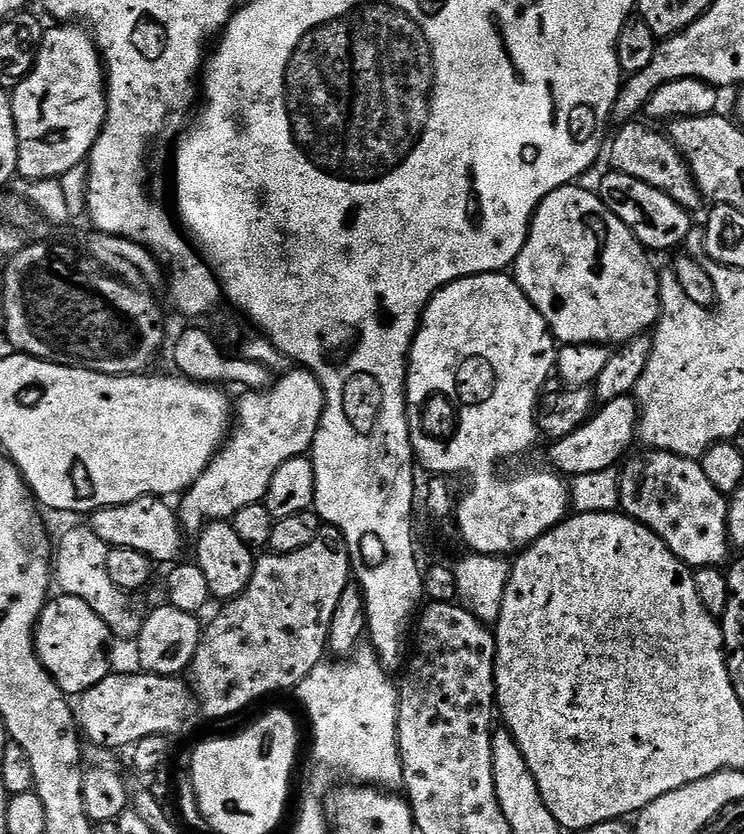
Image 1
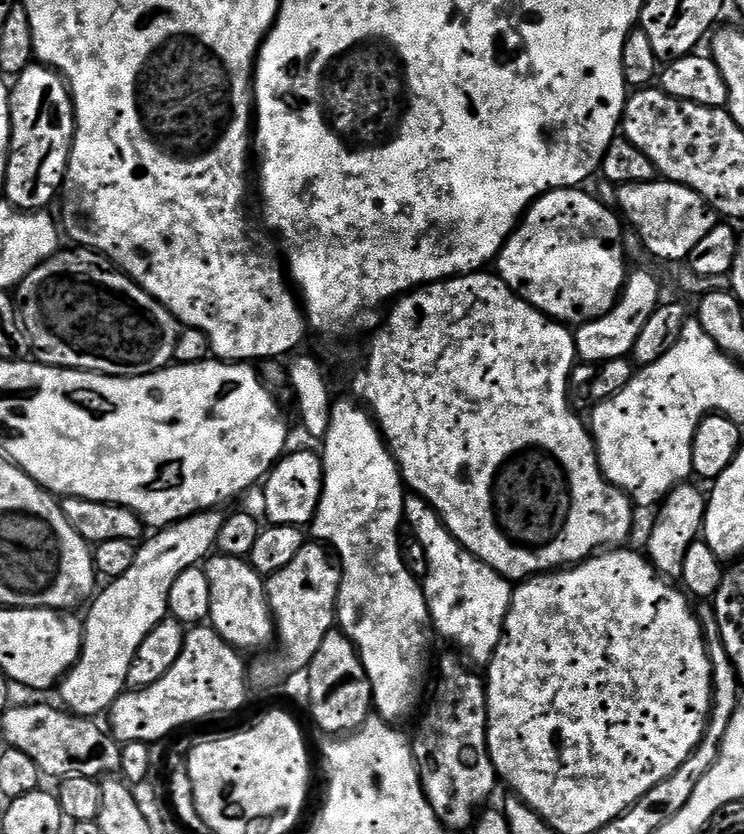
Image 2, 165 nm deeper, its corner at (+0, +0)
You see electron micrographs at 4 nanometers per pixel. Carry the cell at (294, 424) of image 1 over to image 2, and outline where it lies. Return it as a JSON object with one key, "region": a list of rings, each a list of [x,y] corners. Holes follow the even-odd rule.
{"region":[[[209,510],[159,529],[137,547],[134,566],[116,580],[107,581],[95,593],[86,608],[88,616],[83,617],[84,645],[78,662],[58,685],[59,703],[67,711],[75,716],[100,718],[125,692],[130,666],[134,654],[138,654],[138,646],[142,646],[142,638],[168,616],[168,599],[174,581],[186,570],[203,565],[213,555],[224,517],[223,511]]]}

